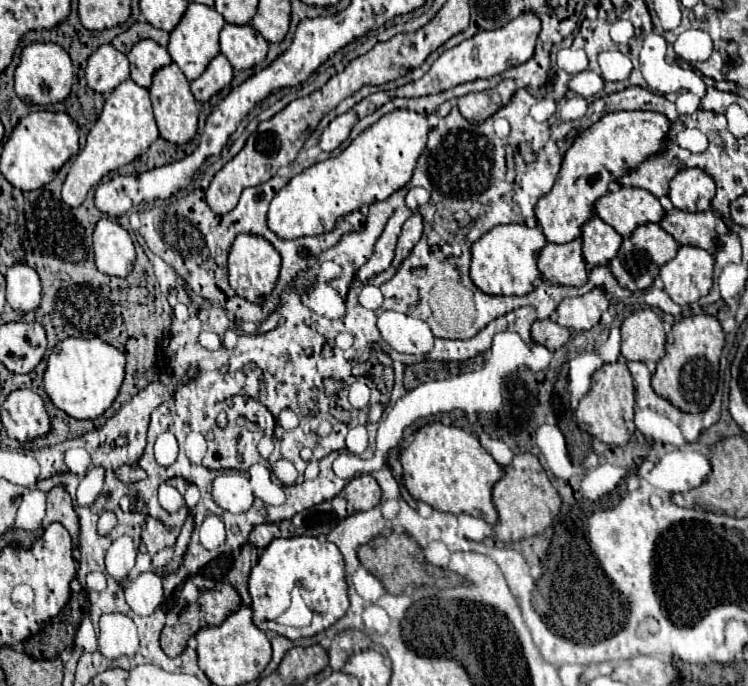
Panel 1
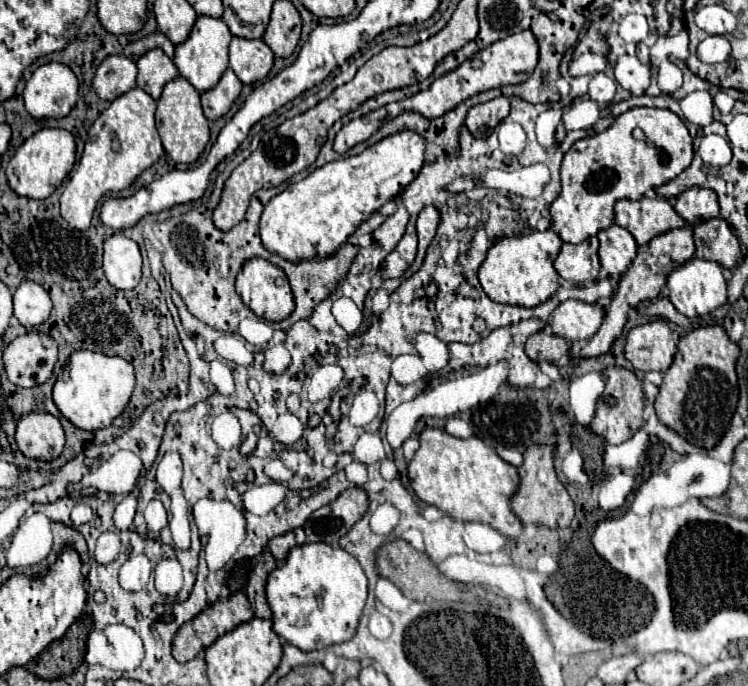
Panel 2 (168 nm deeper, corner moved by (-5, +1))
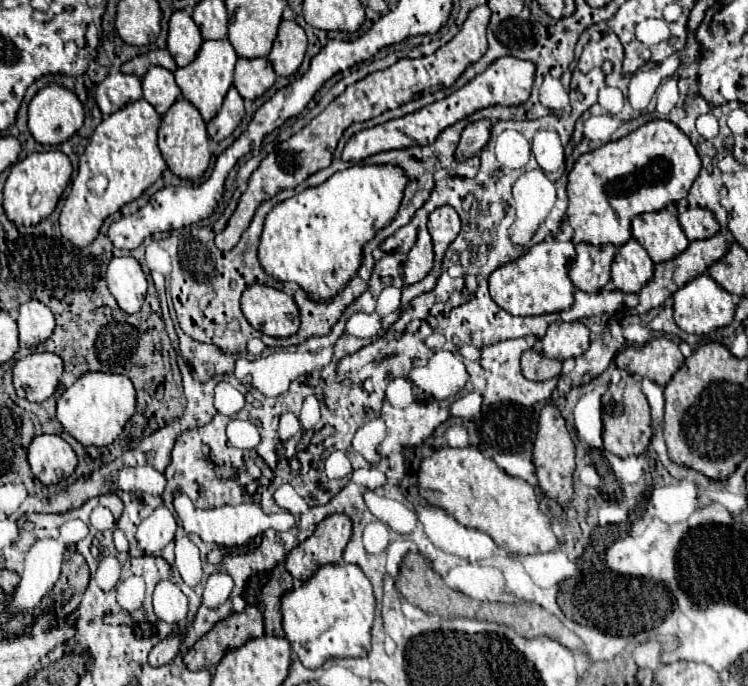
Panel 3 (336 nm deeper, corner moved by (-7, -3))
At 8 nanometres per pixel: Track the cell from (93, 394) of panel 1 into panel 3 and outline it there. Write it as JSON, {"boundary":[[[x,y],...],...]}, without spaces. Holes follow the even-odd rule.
{"boundary":[[[86,372],[72,386],[68,386],[58,398],[58,420],[62,428],[86,446],[108,446],[112,444],[124,424],[136,410],[136,392],[132,380],[124,374]]]}

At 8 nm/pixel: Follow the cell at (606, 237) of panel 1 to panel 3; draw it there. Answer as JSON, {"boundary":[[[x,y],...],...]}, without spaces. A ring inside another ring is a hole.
{"boundary":[[[630,238],[616,252],[610,272],[618,290],[634,294],[650,280],[654,272],[654,262],[646,254],[646,250],[634,238]]]}

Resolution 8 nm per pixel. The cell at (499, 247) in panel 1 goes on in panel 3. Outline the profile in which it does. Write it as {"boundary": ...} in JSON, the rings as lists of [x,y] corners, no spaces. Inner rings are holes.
{"boundary":[[[544,240],[528,248],[522,256],[502,264],[490,274],[488,288],[492,300],[510,312],[512,316],[536,316],[562,312],[572,304],[574,286],[566,276],[570,262],[574,260],[574,244],[560,240]]]}

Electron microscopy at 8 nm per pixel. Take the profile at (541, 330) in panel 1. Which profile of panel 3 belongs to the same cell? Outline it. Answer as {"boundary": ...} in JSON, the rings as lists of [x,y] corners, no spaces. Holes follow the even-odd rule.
{"boundary":[[[534,348],[526,350],[522,354],[522,374],[528,380],[550,380],[560,376],[562,372],[562,360],[548,358],[542,352],[536,352]]]}

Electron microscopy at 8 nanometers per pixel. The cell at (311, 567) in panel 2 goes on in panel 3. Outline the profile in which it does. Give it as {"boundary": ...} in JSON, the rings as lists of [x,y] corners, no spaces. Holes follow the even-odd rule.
{"boundary":[[[322,564],[312,578],[282,594],[282,628],[292,652],[306,668],[320,668],[328,658],[366,656],[376,600],[372,584],[356,564]]]}

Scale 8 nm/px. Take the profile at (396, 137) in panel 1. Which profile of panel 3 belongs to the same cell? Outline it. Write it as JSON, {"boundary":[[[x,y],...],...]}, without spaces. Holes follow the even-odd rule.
{"boundary":[[[356,164],[276,204],[266,216],[258,246],[262,268],[280,282],[296,282],[314,300],[330,300],[356,274],[362,246],[396,216],[408,182],[402,166]]]}

